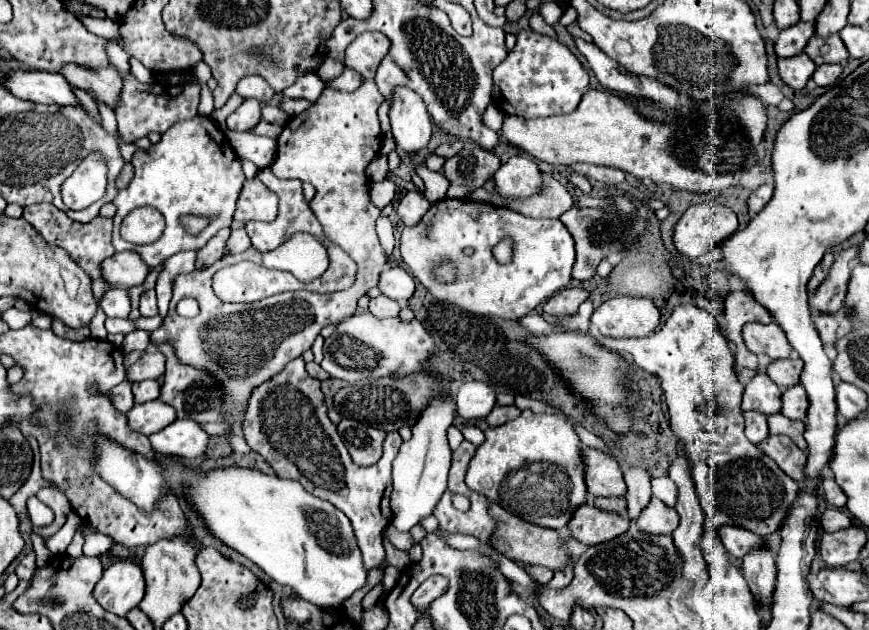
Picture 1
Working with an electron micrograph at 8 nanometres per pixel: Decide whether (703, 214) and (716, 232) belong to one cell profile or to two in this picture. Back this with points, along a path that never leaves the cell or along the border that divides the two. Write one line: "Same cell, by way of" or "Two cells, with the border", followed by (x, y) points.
Same cell, by way of (710, 223)

